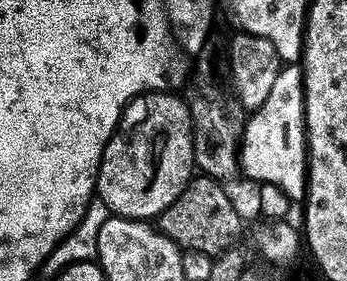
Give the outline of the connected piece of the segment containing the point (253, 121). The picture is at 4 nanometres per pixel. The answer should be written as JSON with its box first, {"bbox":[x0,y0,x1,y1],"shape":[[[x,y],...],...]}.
{"bbox":[241,67,309,203],"shape":[[[284,67],[277,83],[273,86],[273,95],[269,95],[268,102],[264,103],[257,112],[254,112],[247,123],[247,130],[243,133],[243,144],[241,146],[241,169],[244,174],[248,173],[256,183],[273,184],[284,192],[285,197],[291,198],[292,202],[299,203],[307,196],[309,188],[309,138],[307,135],[307,99],[305,96],[305,73],[299,67]]]}

